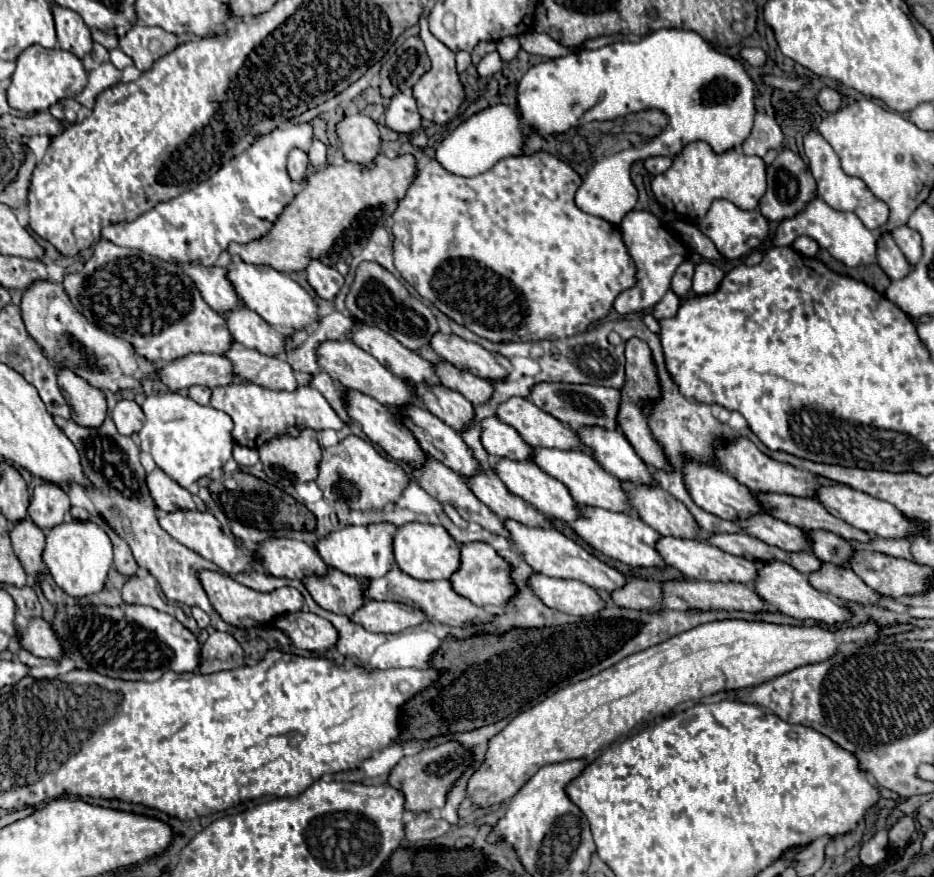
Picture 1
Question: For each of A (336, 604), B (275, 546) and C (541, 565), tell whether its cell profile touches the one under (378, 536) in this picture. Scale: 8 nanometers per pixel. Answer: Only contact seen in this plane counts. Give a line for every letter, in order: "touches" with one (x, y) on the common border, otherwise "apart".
A: touches (348, 574)
B: touches (321, 556)
C: apart

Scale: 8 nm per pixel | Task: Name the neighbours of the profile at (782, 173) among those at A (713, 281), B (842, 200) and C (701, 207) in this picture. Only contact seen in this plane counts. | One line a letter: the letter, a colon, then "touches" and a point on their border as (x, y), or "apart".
A: apart
B: touches (811, 174)
C: touches (766, 188)

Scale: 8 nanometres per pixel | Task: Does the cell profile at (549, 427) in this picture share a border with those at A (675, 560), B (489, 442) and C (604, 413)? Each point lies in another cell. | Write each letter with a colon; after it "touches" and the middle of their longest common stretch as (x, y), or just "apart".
A: apart
B: touches (515, 430)
C: touches (551, 414)

